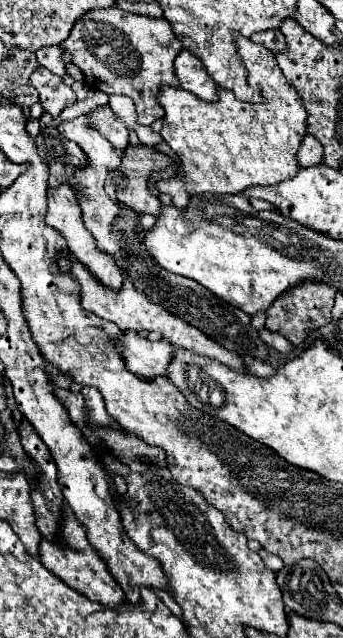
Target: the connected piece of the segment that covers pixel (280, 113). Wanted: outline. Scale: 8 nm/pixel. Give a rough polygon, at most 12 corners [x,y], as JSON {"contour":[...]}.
{"contour":[[236,37],[250,87],[206,103],[160,89],[178,209],[300,169],[308,113],[274,53]]}

